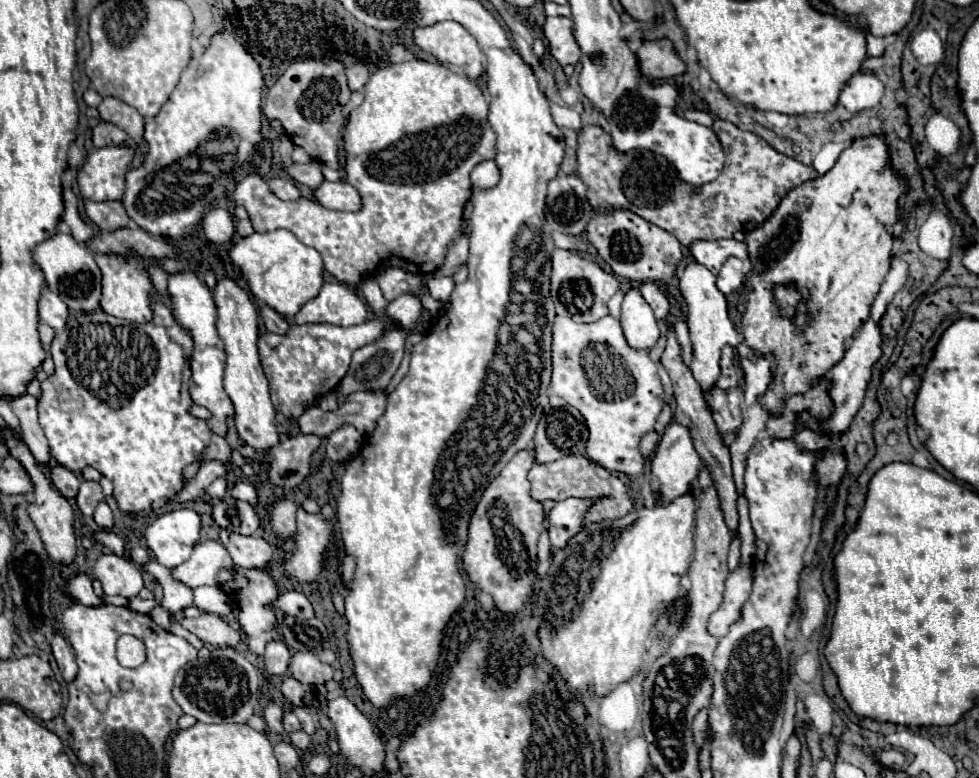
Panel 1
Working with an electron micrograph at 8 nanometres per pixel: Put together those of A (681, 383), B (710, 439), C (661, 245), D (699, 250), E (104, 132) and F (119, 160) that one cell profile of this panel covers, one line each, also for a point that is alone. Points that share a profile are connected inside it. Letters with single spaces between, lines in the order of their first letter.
A B
C
D
E
F

